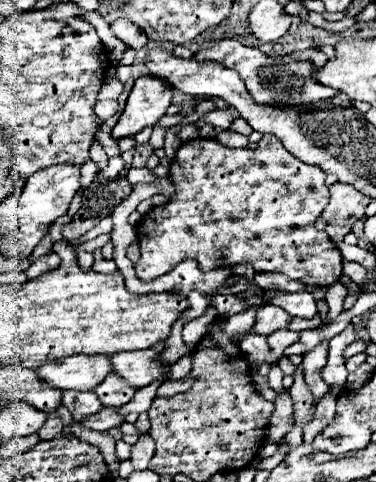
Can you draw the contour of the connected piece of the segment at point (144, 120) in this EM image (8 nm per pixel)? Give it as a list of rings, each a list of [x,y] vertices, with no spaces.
[[[144,74],[134,82],[126,108],[112,128],[112,138],[122,140],[138,134],[146,126],[154,126],[172,102],[172,88],[152,74]]]

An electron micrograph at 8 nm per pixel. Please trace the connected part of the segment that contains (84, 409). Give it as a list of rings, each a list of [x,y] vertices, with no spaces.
[[[64,392],[62,394],[62,406],[66,406],[76,422],[82,420],[82,416],[94,414],[100,408],[104,408],[94,392]]]

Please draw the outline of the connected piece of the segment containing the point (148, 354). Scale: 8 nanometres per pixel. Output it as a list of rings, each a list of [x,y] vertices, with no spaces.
[[[132,350],[132,352],[116,352],[108,356],[112,370],[130,386],[142,388],[152,380],[166,376],[170,368],[164,368],[158,360],[158,352],[148,350]]]

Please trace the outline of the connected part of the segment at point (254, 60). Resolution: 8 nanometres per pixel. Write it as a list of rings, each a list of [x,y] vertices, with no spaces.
[[[224,38],[224,40],[218,40],[218,44],[214,44],[212,48],[194,52],[192,58],[194,60],[212,60],[226,68],[234,68],[258,104],[268,104],[268,106],[276,106],[276,108],[296,108],[296,106],[310,106],[314,102],[336,96],[334,88],[328,88],[314,80],[314,74],[312,74],[314,64],[310,60],[298,60],[292,54],[266,56],[258,48],[250,48],[238,40]]]

